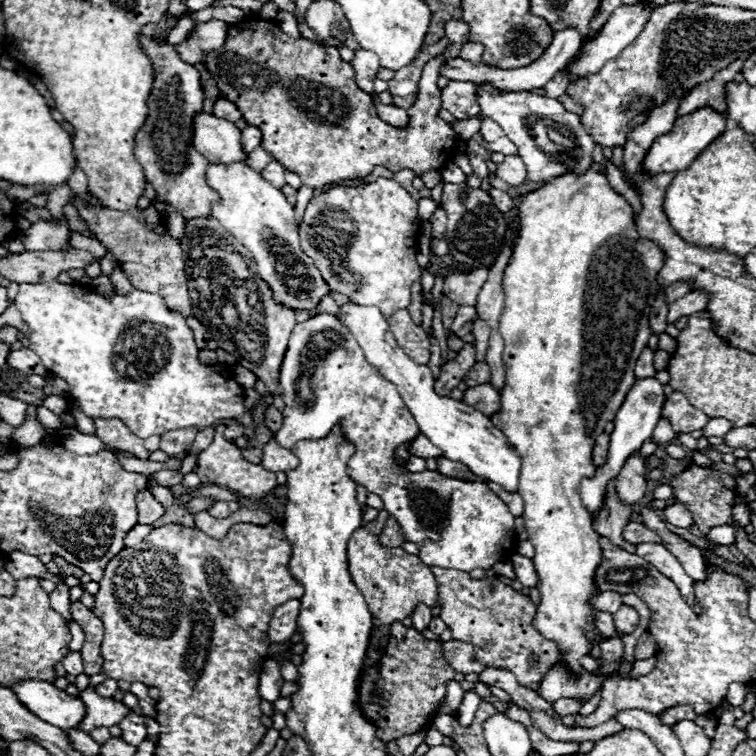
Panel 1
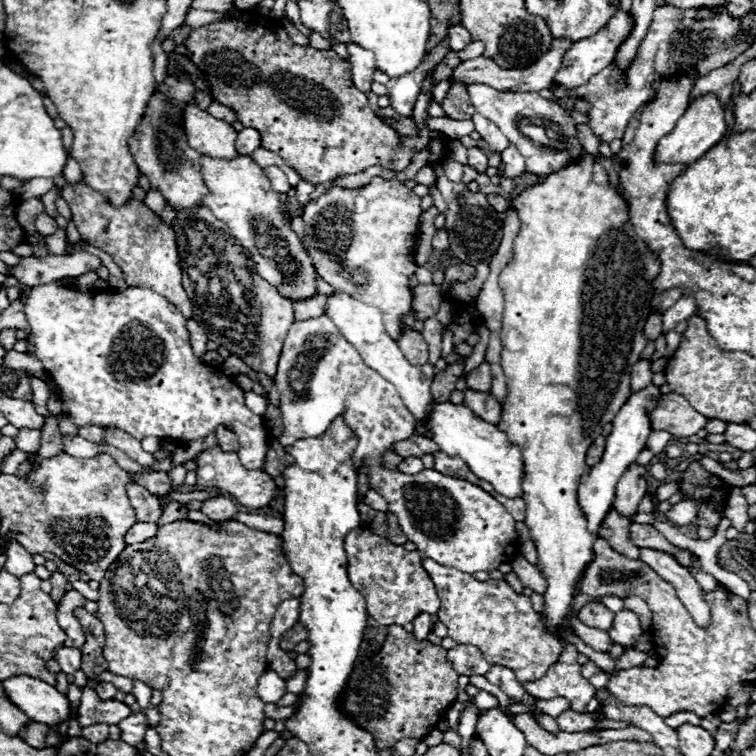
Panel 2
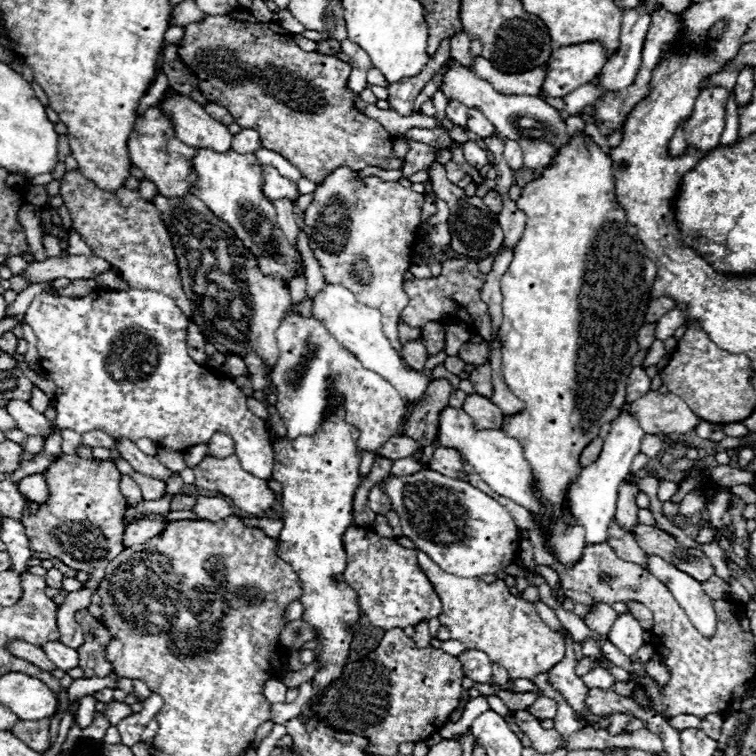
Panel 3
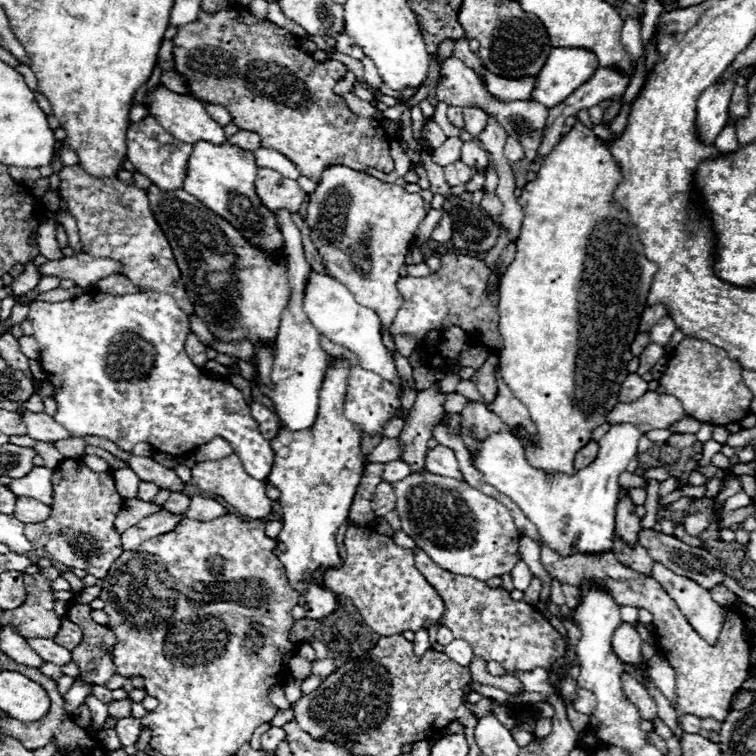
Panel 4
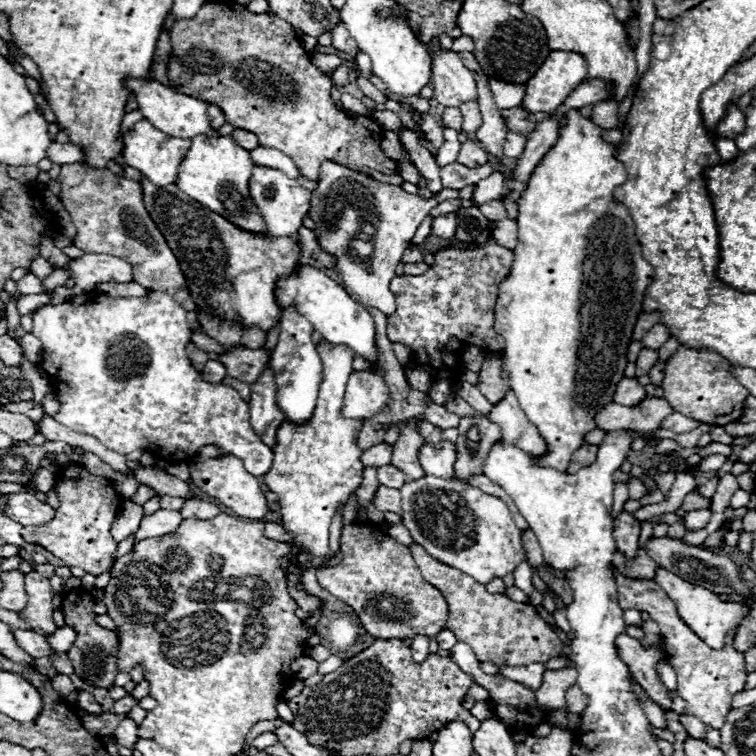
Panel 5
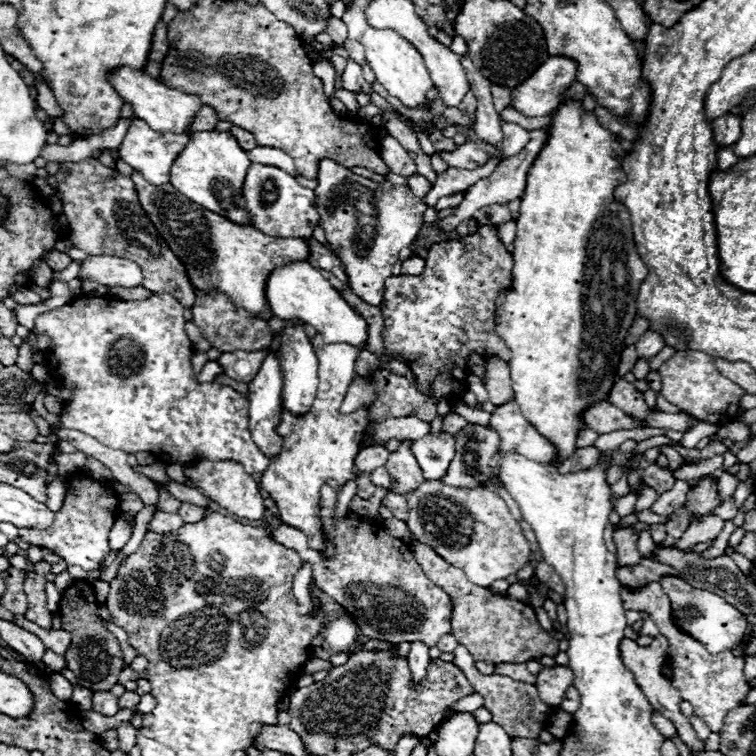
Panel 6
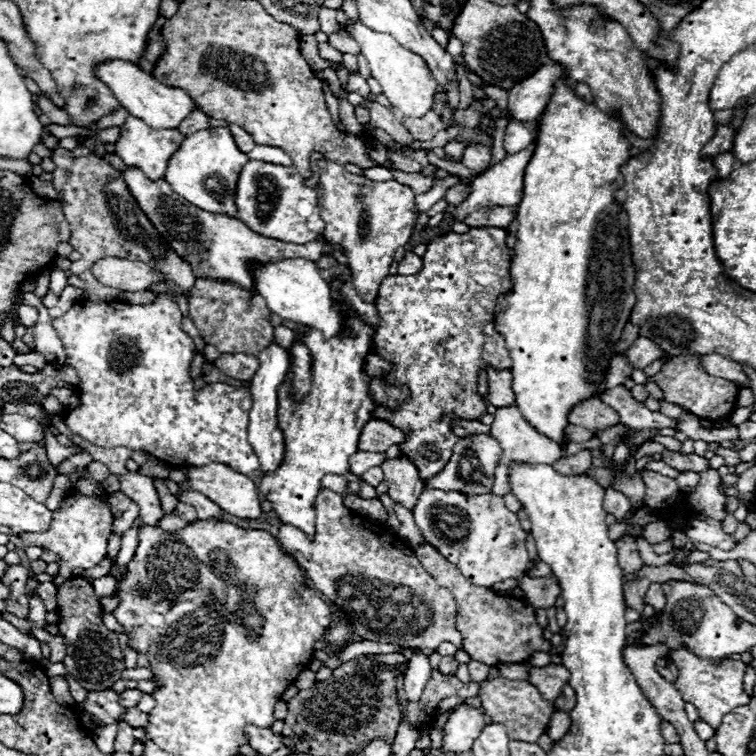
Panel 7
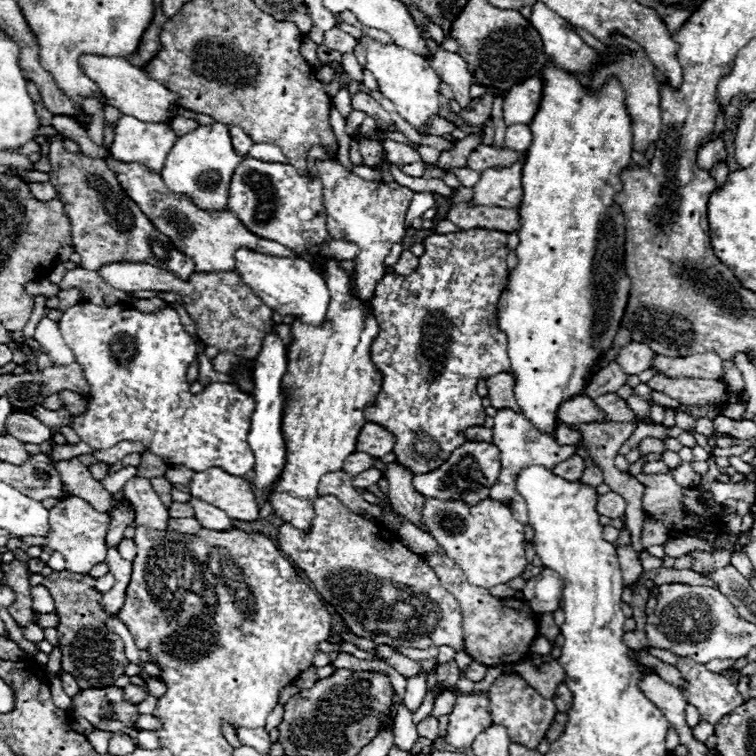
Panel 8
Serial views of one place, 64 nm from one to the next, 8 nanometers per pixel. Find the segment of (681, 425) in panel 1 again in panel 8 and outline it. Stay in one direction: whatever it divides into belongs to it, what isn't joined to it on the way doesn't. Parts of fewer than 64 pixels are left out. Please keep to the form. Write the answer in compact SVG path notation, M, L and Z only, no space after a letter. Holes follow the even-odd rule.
M578 396L578 398L570 398L570 402L562 402L562 406L558 406L558 420L564 424L604 422L594 402L586 396Z

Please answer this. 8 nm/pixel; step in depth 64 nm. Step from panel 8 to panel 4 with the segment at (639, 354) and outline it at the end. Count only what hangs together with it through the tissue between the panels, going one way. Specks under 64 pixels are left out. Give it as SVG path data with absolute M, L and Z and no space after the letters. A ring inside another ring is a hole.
M668 316L662 318L662 320L656 322L656 324L652 326L652 330L650 330L650 344L660 344L660 346L668 344L668 340L670 340L670 336L672 336L674 330L676 330L674 320L668 318Z

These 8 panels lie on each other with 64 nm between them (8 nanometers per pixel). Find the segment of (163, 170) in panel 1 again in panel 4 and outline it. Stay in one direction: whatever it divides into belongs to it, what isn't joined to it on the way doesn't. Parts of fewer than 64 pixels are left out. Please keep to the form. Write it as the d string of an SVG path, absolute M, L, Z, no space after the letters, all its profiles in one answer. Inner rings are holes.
M146 116L142 122L136 122L128 128L126 136L126 160L144 176L150 178L160 190L178 190L184 182L186 162L192 152L192 144L174 144L174 136L168 134L152 116Z

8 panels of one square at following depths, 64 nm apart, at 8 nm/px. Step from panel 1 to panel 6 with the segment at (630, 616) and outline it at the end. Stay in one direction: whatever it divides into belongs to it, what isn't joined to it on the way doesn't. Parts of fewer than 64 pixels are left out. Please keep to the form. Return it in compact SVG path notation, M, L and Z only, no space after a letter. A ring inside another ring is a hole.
M659 634L654 638L653 644L650 644L650 646L638 646L634 640L624 638L620 650L622 650L622 660L626 662L628 670L634 674L638 686L642 688L642 692L646 694L646 698L648 698L648 702L654 706L654 710L662 712L662 716L668 718L668 720L676 726L678 738L688 746L688 750L690 750L692 754L702 752L702 750L704 750L704 742L698 740L698 736L696 736L694 728L690 726L688 718L680 712L680 702L682 702L682 698L680 698L680 694L678 694L678 690L670 684L670 680L666 680L666 678L660 674L660 666L662 666L662 662L665 662L667 658L668 640Z

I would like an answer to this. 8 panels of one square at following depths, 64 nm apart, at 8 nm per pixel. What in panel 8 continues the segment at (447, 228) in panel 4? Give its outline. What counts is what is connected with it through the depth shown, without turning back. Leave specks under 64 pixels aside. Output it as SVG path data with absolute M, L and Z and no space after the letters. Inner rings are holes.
M526 154L504 170L486 170L480 174L480 182L472 188L474 198L470 204L474 206L502 206L502 208L518 208L522 200L522 164Z

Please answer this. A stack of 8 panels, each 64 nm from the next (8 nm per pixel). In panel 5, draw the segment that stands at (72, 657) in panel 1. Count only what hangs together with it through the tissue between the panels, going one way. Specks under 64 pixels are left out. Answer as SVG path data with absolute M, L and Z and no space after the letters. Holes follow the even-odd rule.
M12 628L12 634L14 634L16 644L18 644L26 654L30 654L32 658L44 658L44 656L50 656L50 654L54 652L54 650L48 646L48 642L44 640L44 636L36 634L36 632Z

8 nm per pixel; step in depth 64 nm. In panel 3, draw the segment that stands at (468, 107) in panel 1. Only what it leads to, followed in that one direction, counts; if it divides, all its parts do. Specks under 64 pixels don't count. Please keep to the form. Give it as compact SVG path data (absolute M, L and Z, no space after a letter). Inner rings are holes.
M448 102L446 114L448 114L448 118L450 118L454 124L464 126L464 124L466 124L466 118L468 118L466 110L468 110L468 108L466 108L466 106L462 106L462 104L458 104L458 102Z

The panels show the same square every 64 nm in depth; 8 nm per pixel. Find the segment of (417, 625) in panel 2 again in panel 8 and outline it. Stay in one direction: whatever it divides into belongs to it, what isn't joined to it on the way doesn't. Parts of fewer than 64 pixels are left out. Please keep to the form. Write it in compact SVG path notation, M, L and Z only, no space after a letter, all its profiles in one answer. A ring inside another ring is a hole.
M426 676L410 678L408 686L406 686L406 694L404 694L404 704L412 714L420 708L424 694L426 694Z

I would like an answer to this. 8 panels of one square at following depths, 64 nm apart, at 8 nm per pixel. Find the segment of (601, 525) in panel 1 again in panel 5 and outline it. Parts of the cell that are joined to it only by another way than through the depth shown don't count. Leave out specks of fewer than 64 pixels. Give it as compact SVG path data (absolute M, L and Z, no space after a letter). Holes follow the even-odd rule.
M618 550L614 552L614 568L620 572L620 574L626 574L626 578L650 578L654 580L654 574L656 574L656 564L648 554L646 550L638 550L638 556L634 560L626 560Z

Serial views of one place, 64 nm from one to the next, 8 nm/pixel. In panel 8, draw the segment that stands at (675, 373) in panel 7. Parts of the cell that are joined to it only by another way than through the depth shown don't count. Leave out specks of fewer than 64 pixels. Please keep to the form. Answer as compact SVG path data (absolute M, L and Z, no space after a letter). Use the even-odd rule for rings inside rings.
M654 376L652 380L646 382L650 390L654 392L664 392L670 398L682 402L682 404L712 404L712 406L722 406L726 402L726 386L722 382L710 382L702 378L678 378L670 380L664 376Z

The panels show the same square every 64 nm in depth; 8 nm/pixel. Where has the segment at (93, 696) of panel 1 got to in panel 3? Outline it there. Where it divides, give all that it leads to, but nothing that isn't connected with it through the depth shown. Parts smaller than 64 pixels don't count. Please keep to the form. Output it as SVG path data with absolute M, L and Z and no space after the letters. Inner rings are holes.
M86 696L86 698L80 700L78 710L76 710L76 724L80 728L86 728L92 722L92 718L94 718L94 702L96 700L90 698L90 696ZM110 702L110 704L106 704L106 718L110 720L110 724L118 724L120 720L124 720L126 716L130 716L132 714L132 710L130 710L130 706L126 704L126 702Z

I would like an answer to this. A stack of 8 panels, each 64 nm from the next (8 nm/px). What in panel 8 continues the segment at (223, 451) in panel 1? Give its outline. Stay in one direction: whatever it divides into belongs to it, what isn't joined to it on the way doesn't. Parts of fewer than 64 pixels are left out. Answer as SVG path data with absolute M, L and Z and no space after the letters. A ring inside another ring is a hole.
M220 468L196 472L190 482L190 494L194 498L202 498L202 502L218 506L234 520L258 520L258 504L252 484Z

